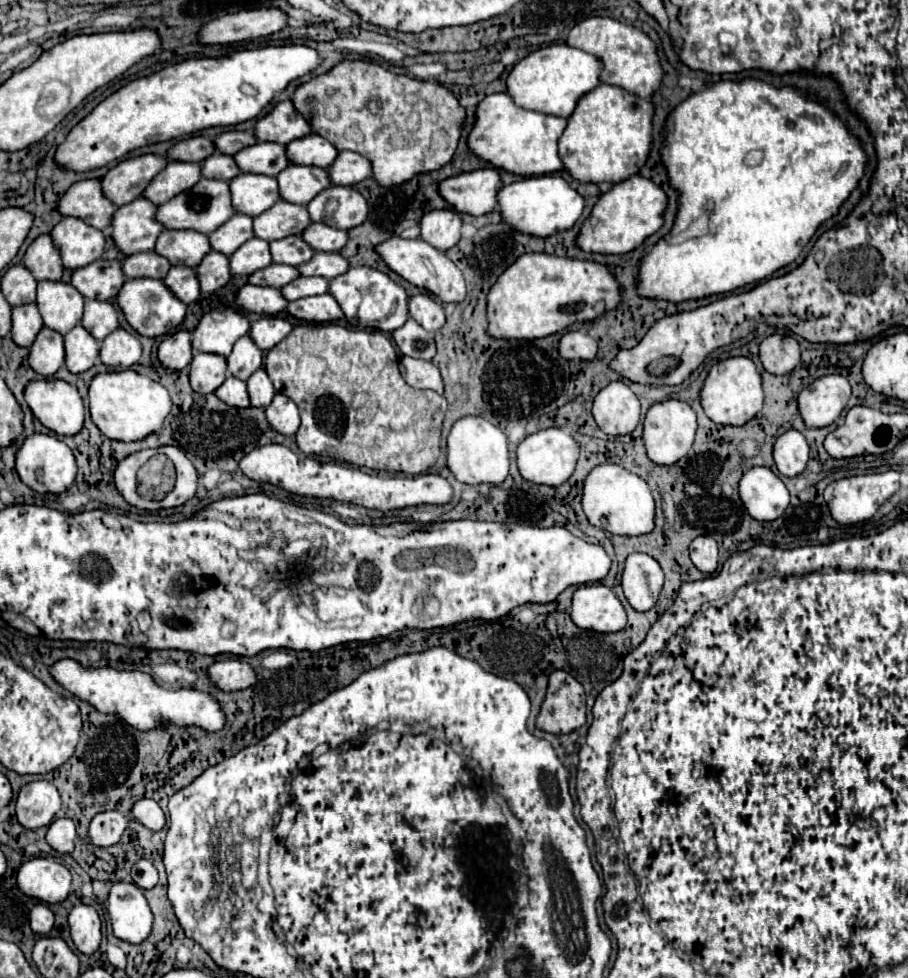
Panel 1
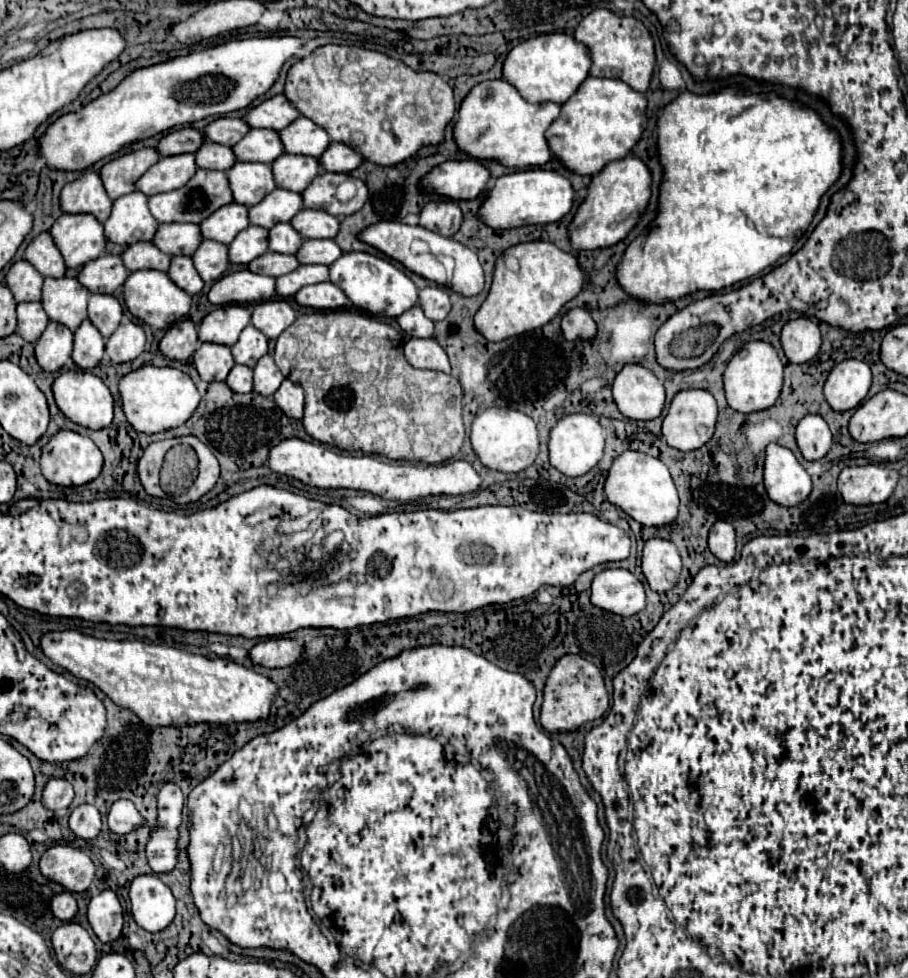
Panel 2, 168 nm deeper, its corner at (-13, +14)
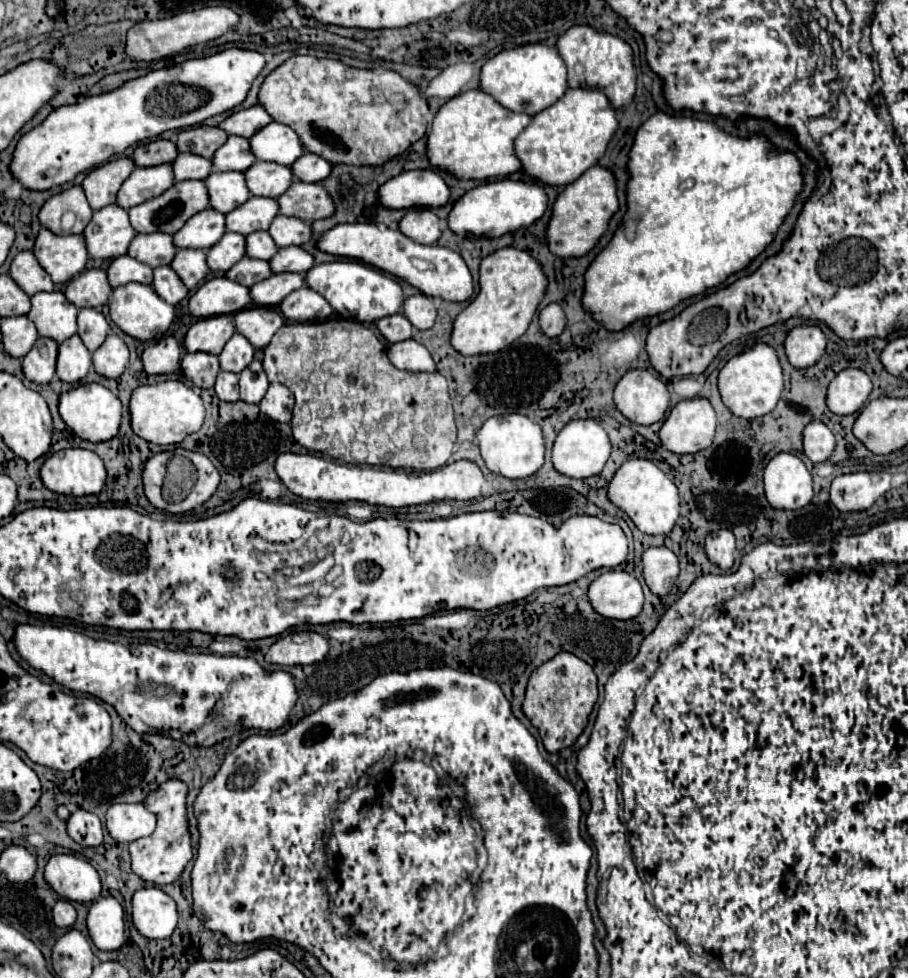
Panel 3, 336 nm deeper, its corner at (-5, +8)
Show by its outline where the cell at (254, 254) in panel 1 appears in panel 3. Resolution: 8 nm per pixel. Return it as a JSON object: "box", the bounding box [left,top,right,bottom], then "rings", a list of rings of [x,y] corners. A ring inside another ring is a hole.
{"box":[207,233,245,271],"rings":[[[225,233],[211,249],[207,249],[207,265],[211,271],[227,271],[245,257],[245,237],[241,233]]]}

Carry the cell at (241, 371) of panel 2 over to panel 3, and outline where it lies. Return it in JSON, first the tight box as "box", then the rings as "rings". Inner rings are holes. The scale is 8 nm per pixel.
{"box":[215,371,239,401],"rings":[[[221,371],[217,375],[215,393],[221,401],[237,401],[239,399],[239,377],[235,373]]]}

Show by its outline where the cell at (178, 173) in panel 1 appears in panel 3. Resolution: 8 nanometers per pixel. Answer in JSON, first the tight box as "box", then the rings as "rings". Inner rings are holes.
{"box":[117,165,175,209],"rings":[[[157,165],[157,167],[137,167],[121,185],[117,193],[117,205],[123,209],[131,209],[143,201],[149,201],[161,193],[165,193],[175,183],[171,165]]]}

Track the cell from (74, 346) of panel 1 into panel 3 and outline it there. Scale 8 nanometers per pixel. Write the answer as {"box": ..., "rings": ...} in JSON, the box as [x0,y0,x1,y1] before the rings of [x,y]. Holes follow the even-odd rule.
{"box":[57,335,91,383],"rings":[[[79,335],[69,337],[59,345],[57,355],[57,377],[63,383],[79,383],[91,367],[91,353],[81,343]]]}

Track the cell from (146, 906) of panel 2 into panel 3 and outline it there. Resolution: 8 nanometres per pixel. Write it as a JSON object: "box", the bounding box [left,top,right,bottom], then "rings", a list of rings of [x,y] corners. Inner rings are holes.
{"box":[133,887,177,939],"rings":[[[147,887],[133,895],[133,923],[147,939],[169,939],[177,927],[177,905],[159,887]]]}

